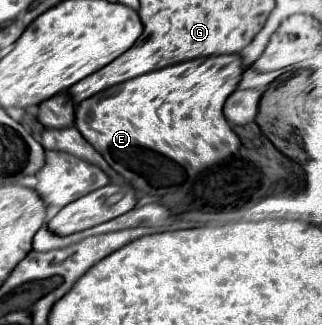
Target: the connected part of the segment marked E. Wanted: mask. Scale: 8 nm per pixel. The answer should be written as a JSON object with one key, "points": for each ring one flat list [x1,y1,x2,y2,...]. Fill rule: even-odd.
{"points":[[240,55,200,57,194,61,176,63,174,67,140,75,82,101,76,107,76,127,106,159,106,163,136,189,138,195,150,195,150,189,172,187,184,183,186,179,194,179,204,169,222,163,240,149,240,139,226,121,222,107,224,101,236,91,242,73,244,65]]}

